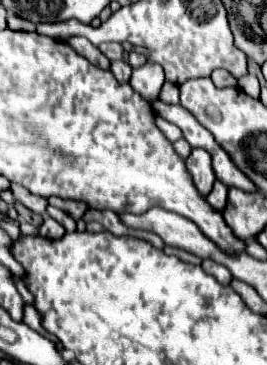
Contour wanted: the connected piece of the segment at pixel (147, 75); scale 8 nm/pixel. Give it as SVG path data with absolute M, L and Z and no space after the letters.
M144 64L138 70L132 70L130 86L148 102L156 100L162 84L164 84L164 76L158 64Z

